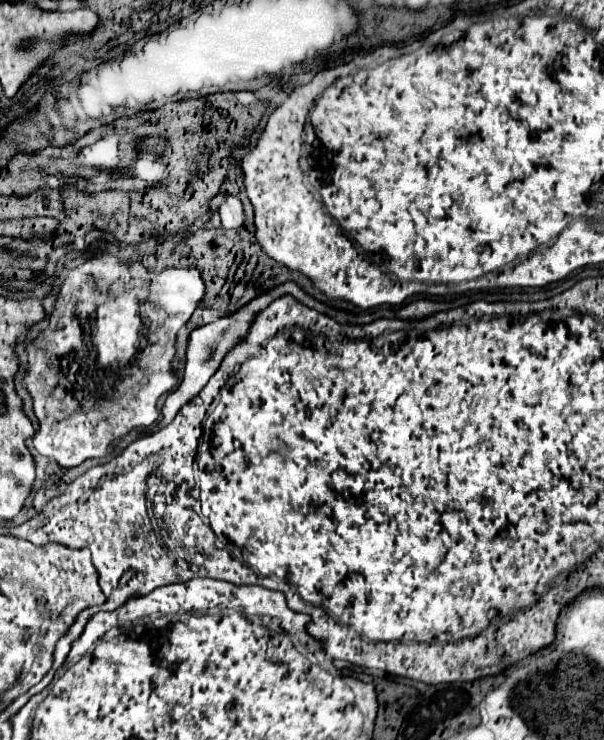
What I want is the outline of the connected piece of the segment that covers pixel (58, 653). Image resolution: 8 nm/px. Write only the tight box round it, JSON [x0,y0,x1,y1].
[51,627,77,673]

